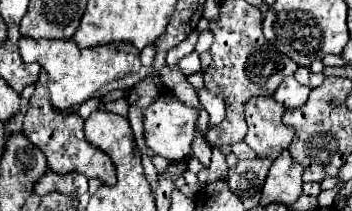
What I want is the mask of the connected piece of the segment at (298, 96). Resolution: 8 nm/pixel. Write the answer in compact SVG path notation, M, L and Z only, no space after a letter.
M287 76L283 80L283 84L275 90L273 98L277 102L281 102L285 108L299 108L307 102L307 96L309 96L311 88L309 86L303 86L295 80L295 76Z

